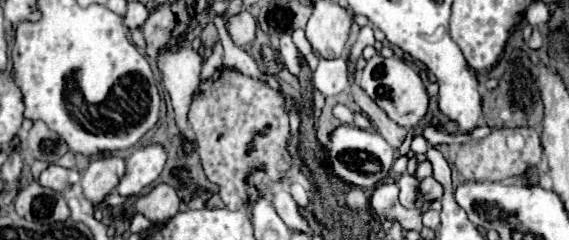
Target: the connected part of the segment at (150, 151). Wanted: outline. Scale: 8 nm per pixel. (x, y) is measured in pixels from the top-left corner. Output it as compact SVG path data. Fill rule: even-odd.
M160 145L140 147L126 161L126 175L120 179L120 185L114 189L122 197L140 195L154 179L158 179L166 163L166 153Z

